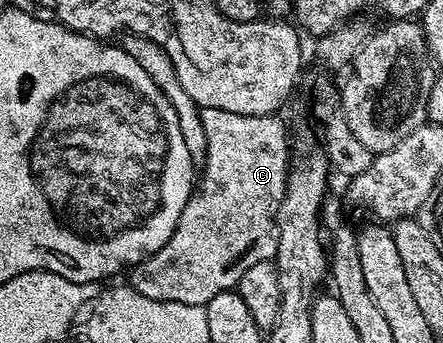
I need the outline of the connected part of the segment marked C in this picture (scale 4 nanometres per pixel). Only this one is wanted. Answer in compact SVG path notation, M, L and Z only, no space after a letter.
M221 108L203 110L202 115L207 159L201 163L201 173L190 200L185 204L185 212L181 212L181 220L173 236L165 240L165 246L129 271L129 285L149 300L206 307L213 296L235 290L241 276L245 276L246 270L253 268L253 264L270 262L277 252L277 212L287 191L289 173L286 124L275 114L241 116Z

